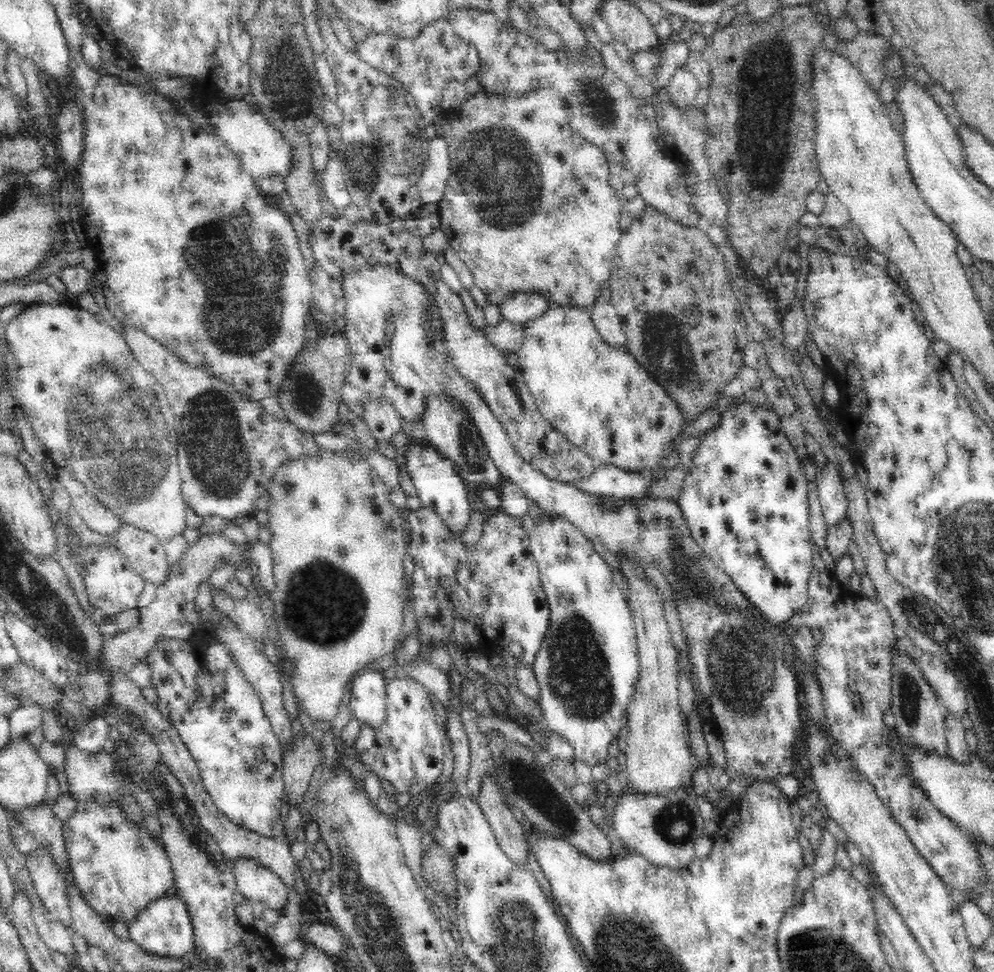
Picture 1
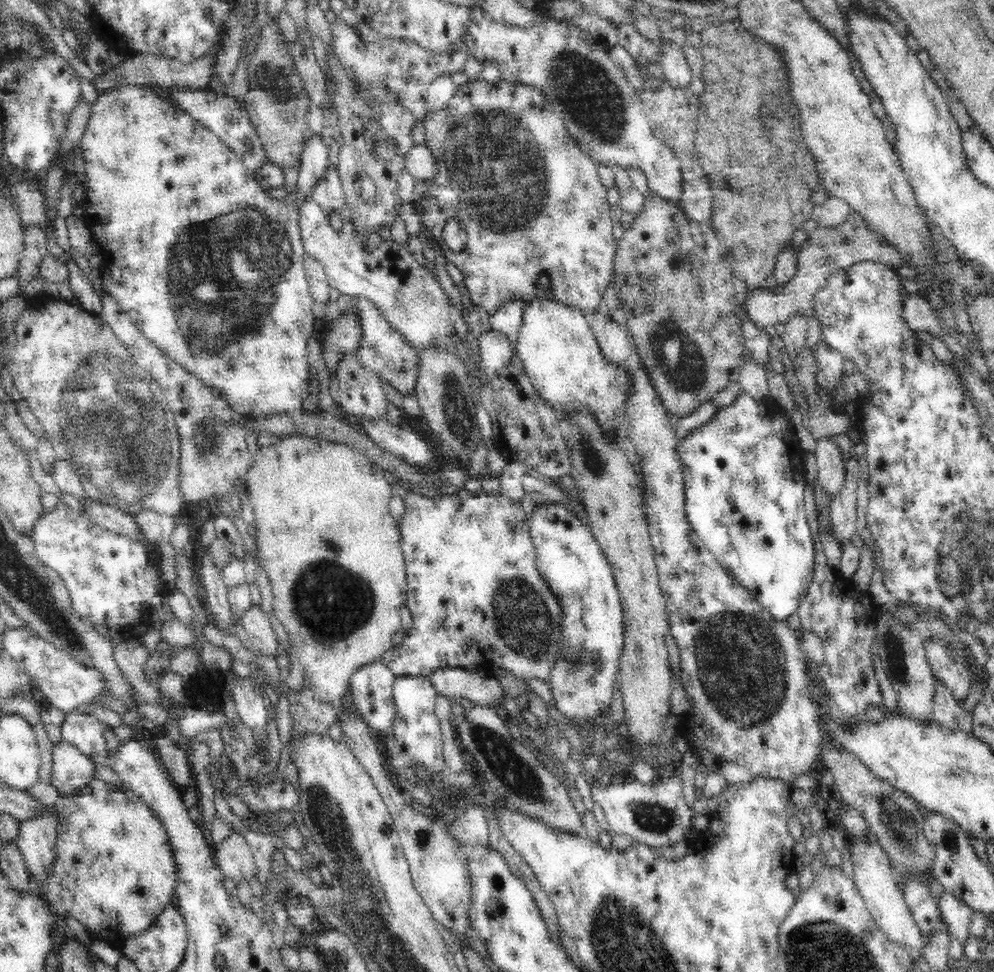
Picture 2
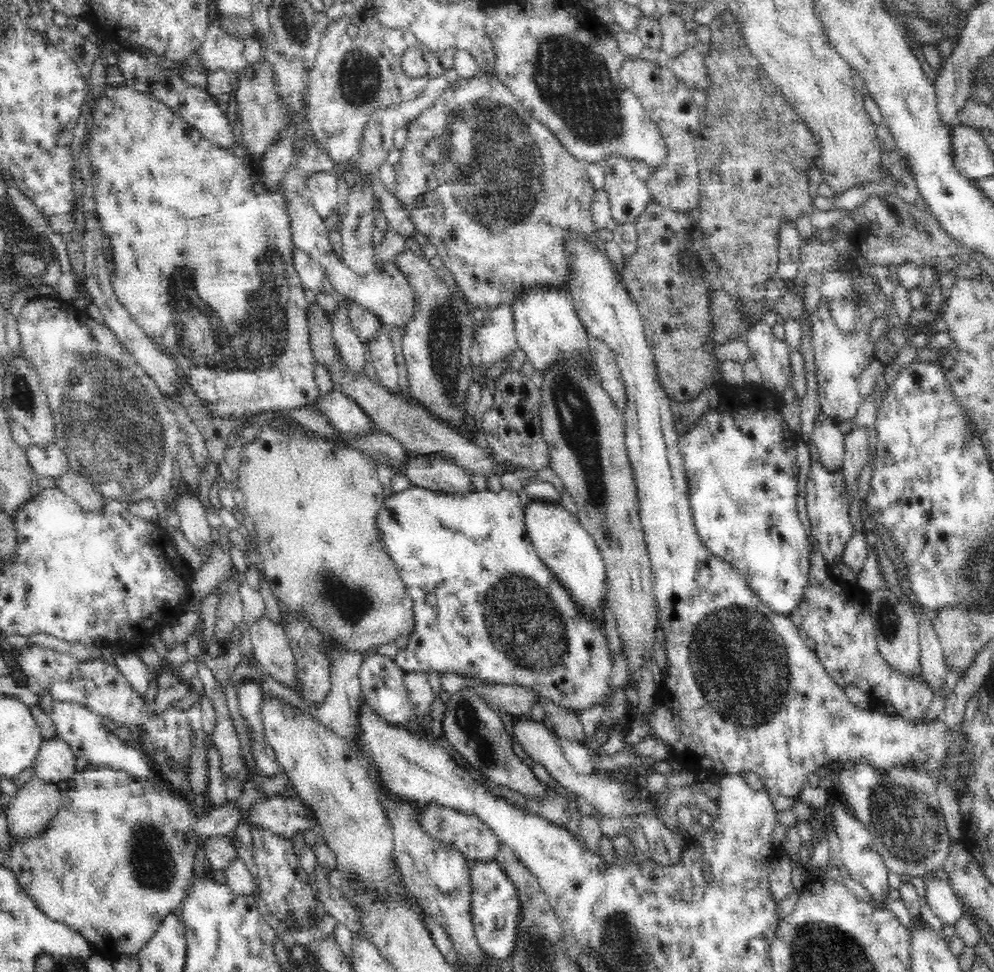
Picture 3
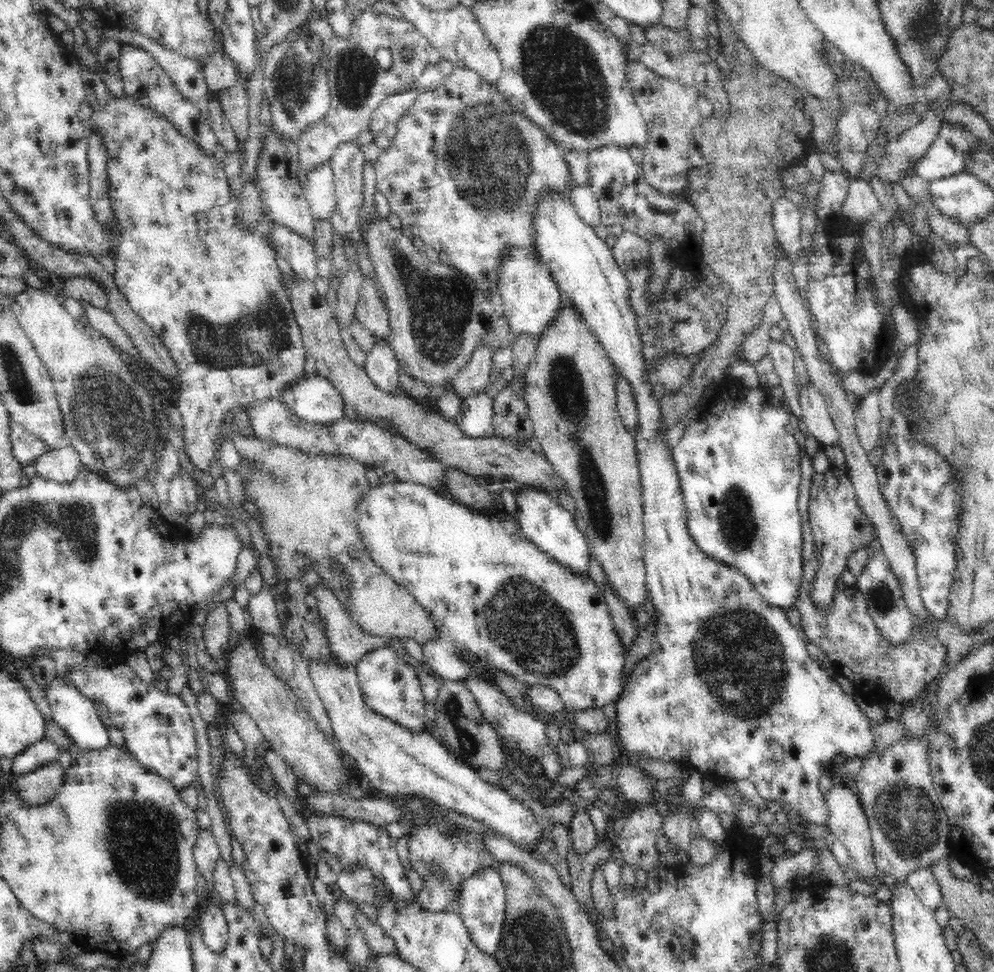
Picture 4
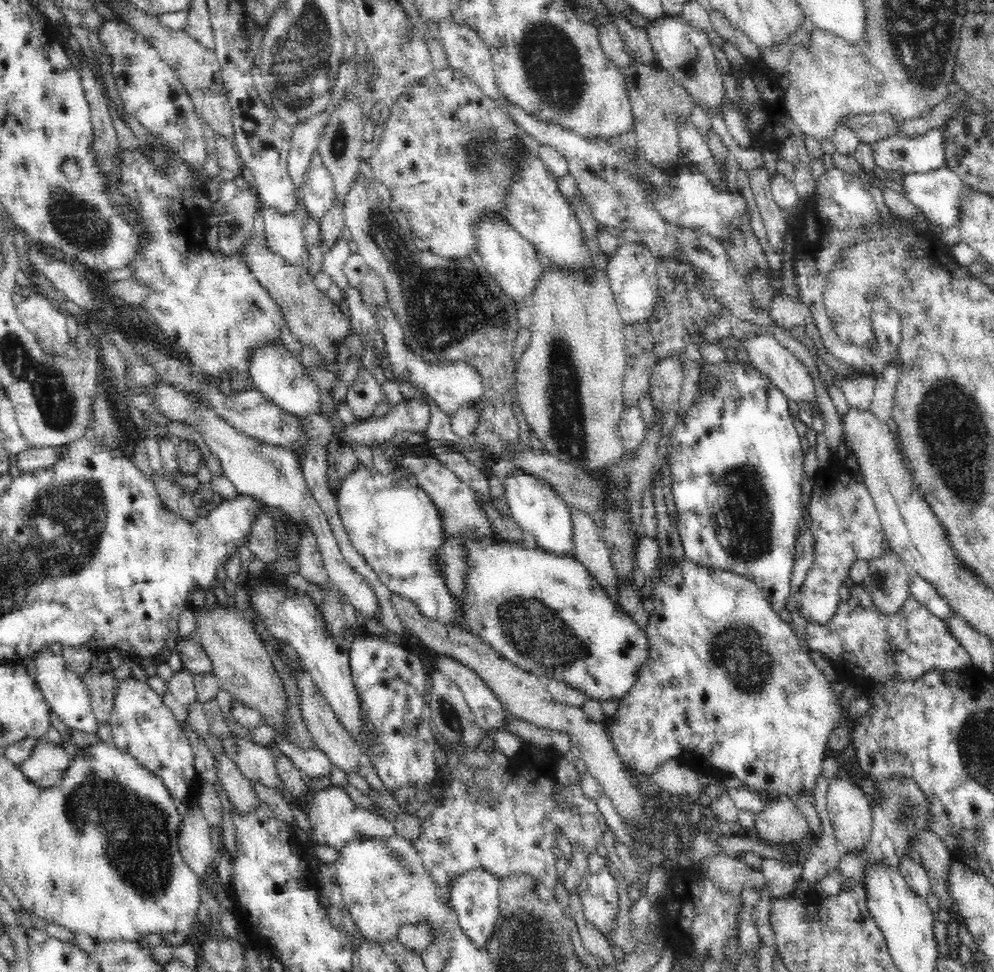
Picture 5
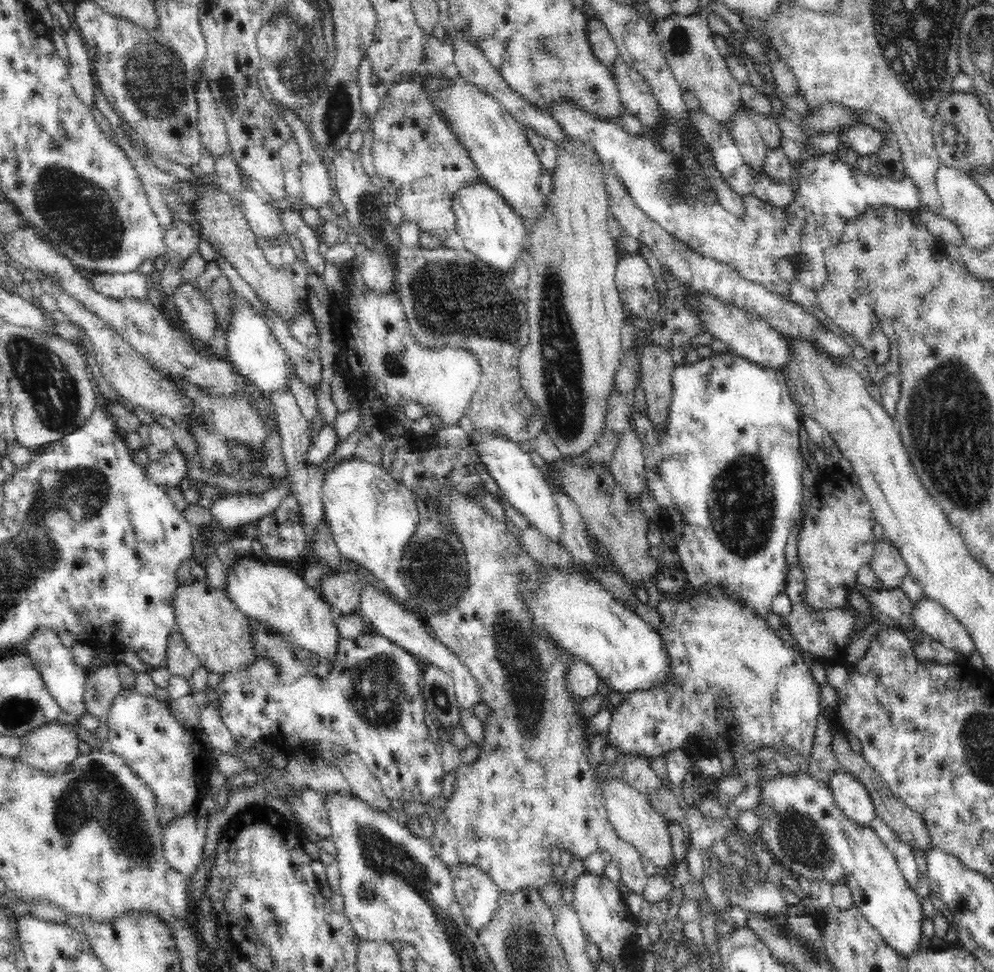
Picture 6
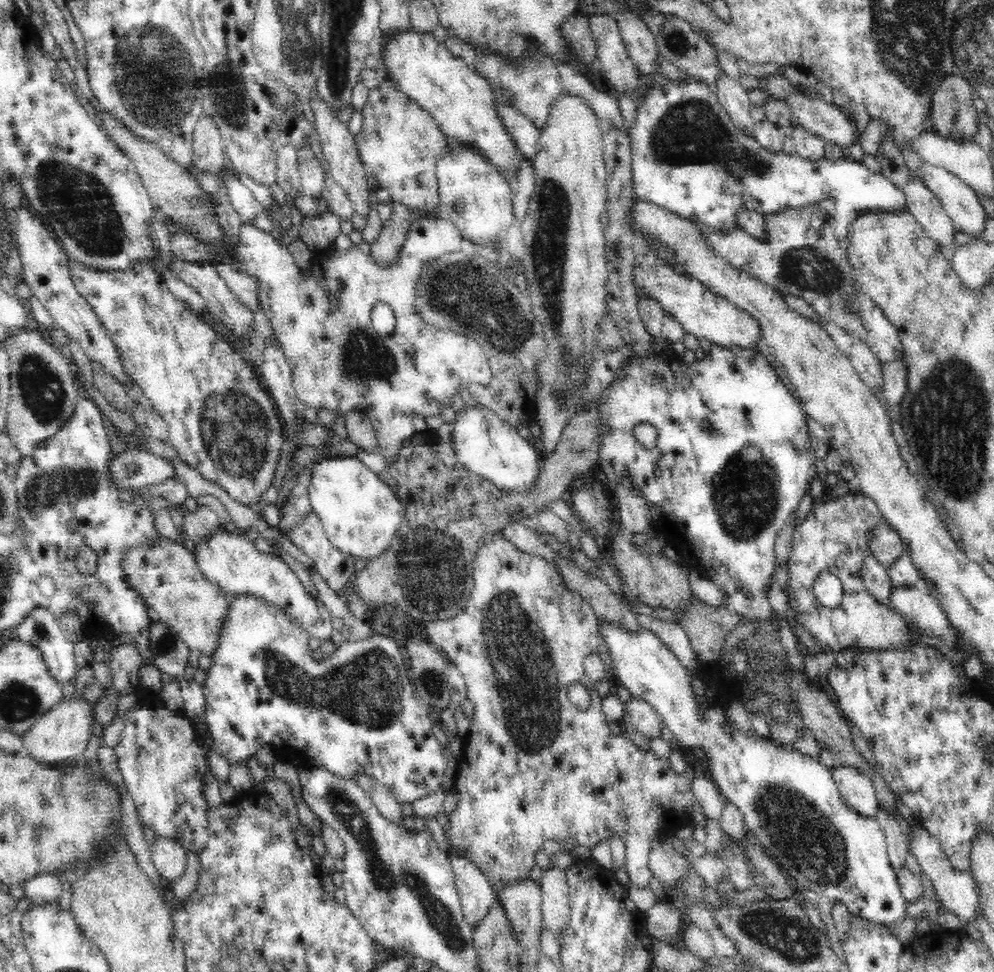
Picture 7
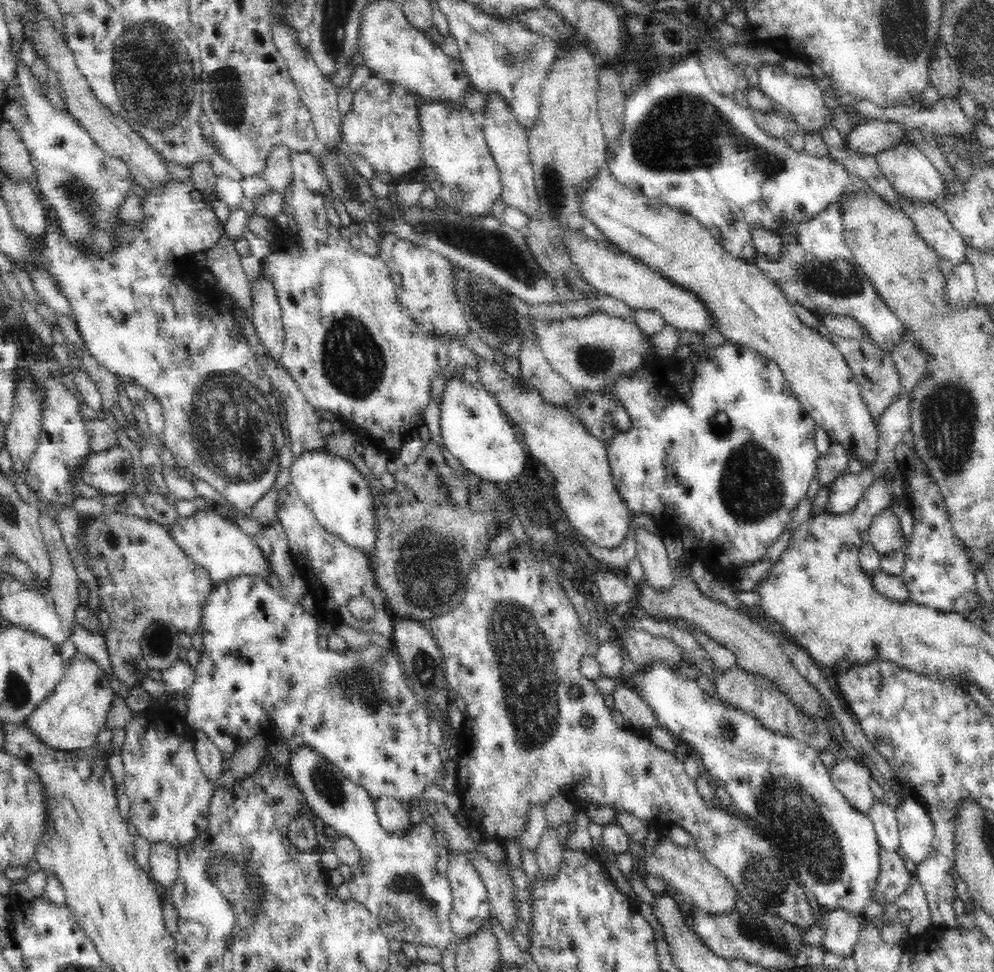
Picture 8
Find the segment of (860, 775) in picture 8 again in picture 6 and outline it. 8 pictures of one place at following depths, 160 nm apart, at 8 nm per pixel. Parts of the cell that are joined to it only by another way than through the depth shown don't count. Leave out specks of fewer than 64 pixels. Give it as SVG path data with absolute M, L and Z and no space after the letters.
M838 770L830 775L827 785L839 812L856 826L871 828L877 816L876 807L866 787L855 776Z

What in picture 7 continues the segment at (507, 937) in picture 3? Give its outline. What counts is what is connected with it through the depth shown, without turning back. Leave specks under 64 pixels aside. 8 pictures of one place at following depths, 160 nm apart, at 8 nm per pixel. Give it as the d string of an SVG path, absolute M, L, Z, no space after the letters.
M450 854L450 860L461 910L468 924L477 927L485 920L490 908L499 901L497 893L470 859Z

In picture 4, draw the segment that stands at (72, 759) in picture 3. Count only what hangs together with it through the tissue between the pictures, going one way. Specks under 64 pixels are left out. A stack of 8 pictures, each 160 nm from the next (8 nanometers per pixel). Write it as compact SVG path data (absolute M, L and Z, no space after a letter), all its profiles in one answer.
M44 737L37 743L30 744L20 756L16 756L12 760L10 772L15 777L36 772L38 768L42 768L46 764L58 763L58 758L60 758L63 749L66 748L59 747L56 743Z

